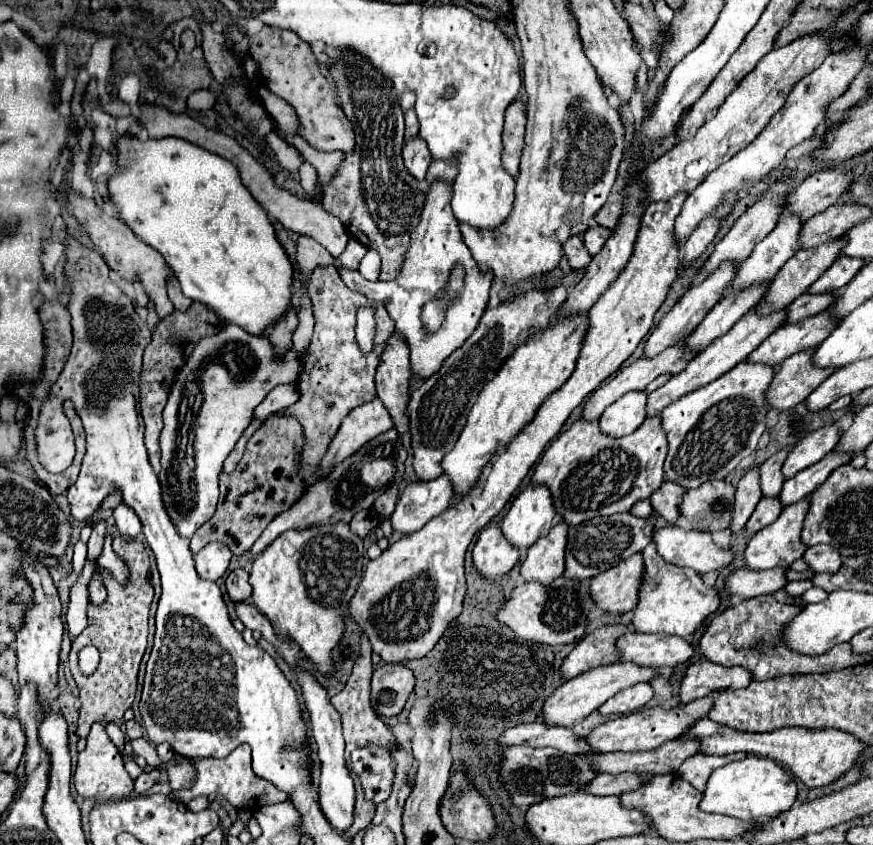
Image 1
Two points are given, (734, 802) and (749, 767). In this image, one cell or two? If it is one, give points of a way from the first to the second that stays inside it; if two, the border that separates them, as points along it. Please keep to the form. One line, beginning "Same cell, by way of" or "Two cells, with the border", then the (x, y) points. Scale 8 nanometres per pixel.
Same cell, by way of (740, 785)

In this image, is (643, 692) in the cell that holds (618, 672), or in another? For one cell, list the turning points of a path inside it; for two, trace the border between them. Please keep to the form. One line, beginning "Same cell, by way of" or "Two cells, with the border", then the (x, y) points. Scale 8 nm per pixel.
Two cells, with the border (597, 710), (611, 697), (619, 694), (619, 691), (631, 688), (633, 685), (642, 682), (649, 682)

